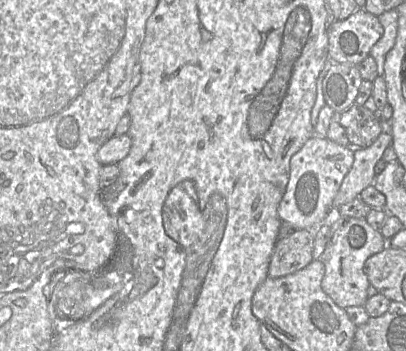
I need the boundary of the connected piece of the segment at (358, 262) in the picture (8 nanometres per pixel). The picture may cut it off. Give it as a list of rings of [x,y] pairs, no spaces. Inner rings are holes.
[[[335,215],[330,219],[331,236],[321,256],[325,266],[321,282],[322,290],[340,308],[364,306],[367,299],[369,280],[364,273],[364,263],[372,255],[389,246],[380,230],[375,230],[363,218],[345,218]]]

